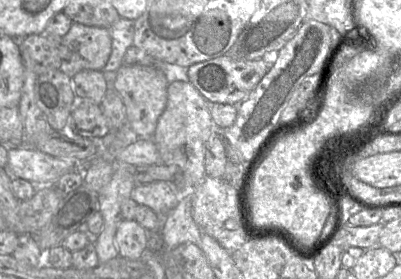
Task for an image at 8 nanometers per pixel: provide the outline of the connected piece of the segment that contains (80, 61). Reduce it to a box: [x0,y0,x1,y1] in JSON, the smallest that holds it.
[59,22,112,78]

